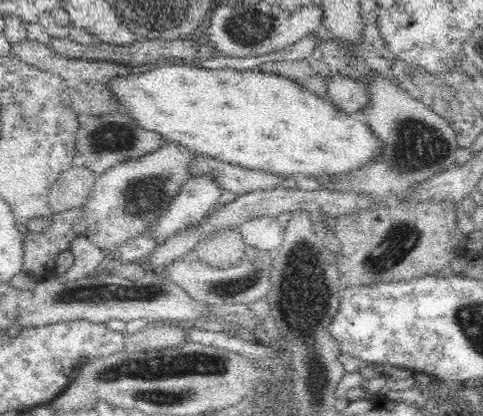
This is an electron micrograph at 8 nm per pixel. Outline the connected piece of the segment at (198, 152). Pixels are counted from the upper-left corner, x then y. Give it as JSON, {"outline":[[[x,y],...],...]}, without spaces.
{"outline":[[[164,65],[157,67],[164,67],[164,69],[154,69],[154,71],[146,71],[145,73],[140,73],[140,75],[130,75],[130,77],[116,76],[109,81],[107,87],[117,97],[119,105],[122,105],[126,109],[126,113],[130,117],[136,119],[136,123],[140,127],[148,129],[148,131],[156,131],[164,139],[170,139],[170,142],[176,142],[187,147],[195,156],[210,155],[210,157],[218,161],[226,161],[226,163],[237,165],[244,169],[262,170],[273,173],[274,175],[284,176],[285,178],[296,177],[300,173],[304,173],[306,177],[310,178],[320,178],[324,177],[324,175],[330,177],[332,175],[340,176],[349,174],[363,168],[372,160],[377,160],[381,156],[381,141],[364,120],[351,117],[345,111],[336,107],[327,98],[322,98],[310,92],[304,87],[302,81],[290,80],[284,76],[271,74],[270,72],[262,72],[261,66],[248,70],[202,68],[200,66],[191,67],[187,65]]]}

